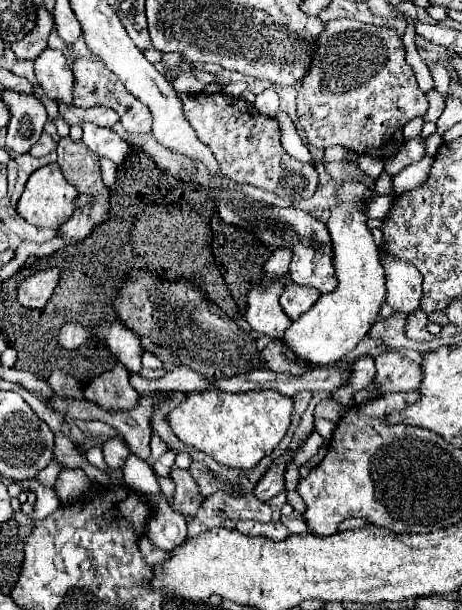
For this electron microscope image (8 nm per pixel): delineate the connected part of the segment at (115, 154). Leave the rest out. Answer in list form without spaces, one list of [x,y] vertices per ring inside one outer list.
[[[91,123],[83,125],[83,143],[99,157],[111,159],[115,165],[123,165],[131,157],[131,147],[111,129]]]

